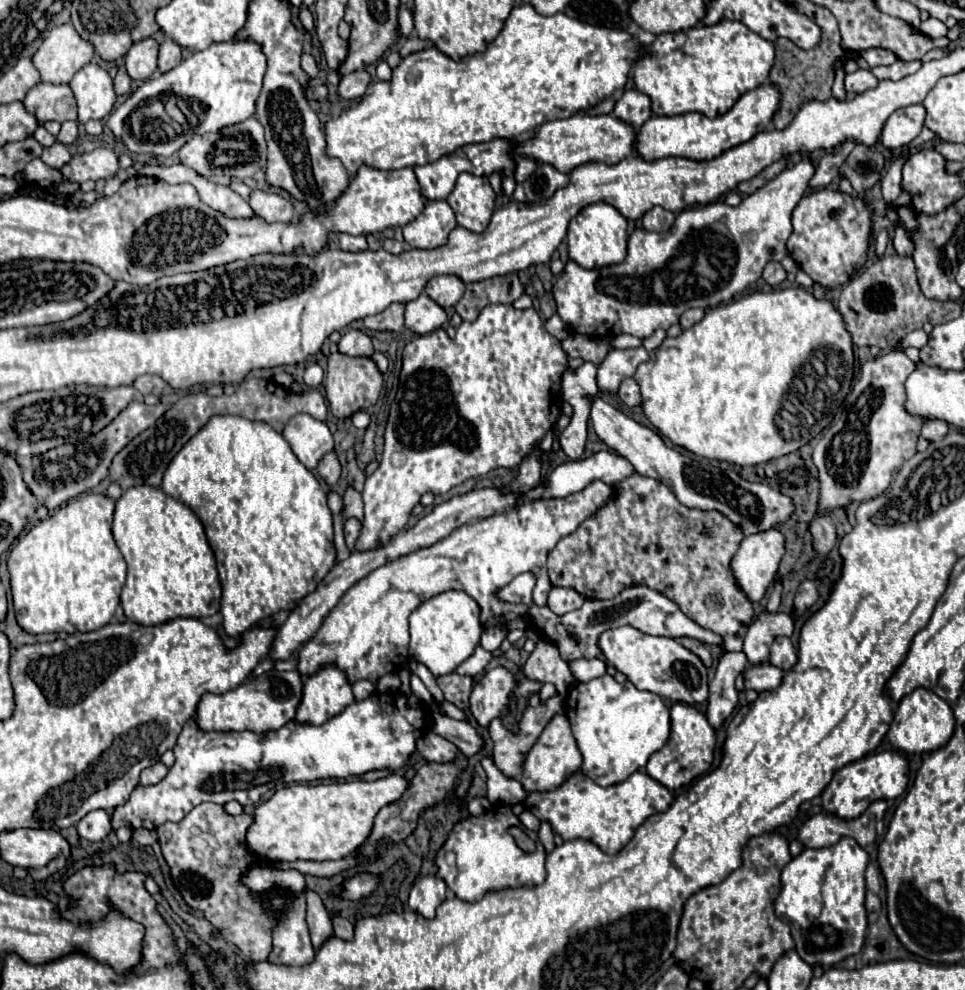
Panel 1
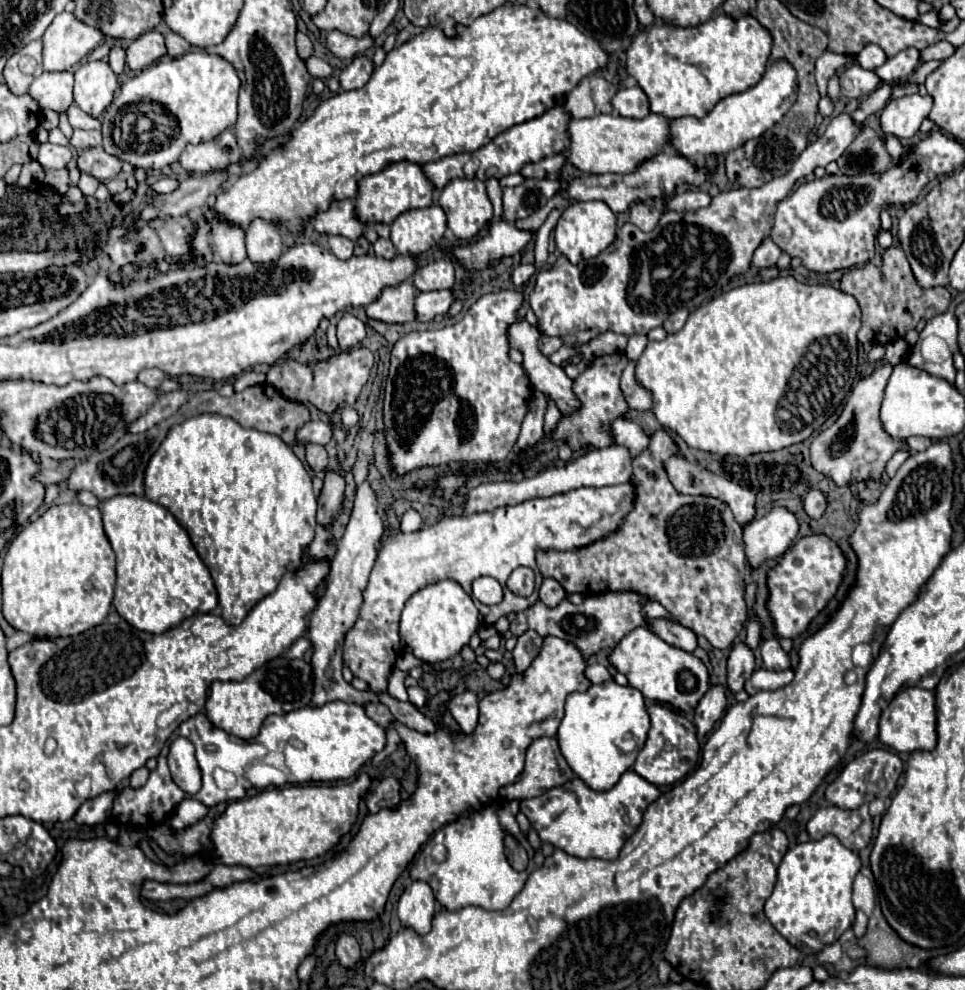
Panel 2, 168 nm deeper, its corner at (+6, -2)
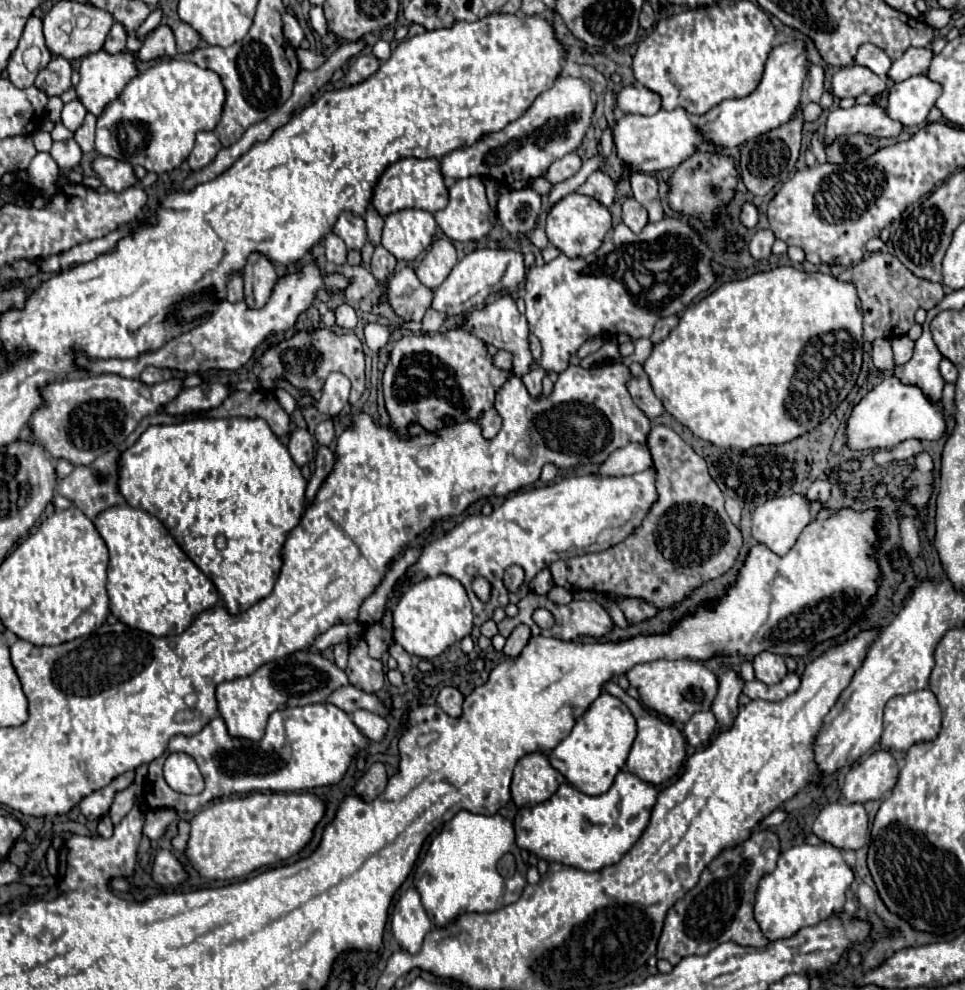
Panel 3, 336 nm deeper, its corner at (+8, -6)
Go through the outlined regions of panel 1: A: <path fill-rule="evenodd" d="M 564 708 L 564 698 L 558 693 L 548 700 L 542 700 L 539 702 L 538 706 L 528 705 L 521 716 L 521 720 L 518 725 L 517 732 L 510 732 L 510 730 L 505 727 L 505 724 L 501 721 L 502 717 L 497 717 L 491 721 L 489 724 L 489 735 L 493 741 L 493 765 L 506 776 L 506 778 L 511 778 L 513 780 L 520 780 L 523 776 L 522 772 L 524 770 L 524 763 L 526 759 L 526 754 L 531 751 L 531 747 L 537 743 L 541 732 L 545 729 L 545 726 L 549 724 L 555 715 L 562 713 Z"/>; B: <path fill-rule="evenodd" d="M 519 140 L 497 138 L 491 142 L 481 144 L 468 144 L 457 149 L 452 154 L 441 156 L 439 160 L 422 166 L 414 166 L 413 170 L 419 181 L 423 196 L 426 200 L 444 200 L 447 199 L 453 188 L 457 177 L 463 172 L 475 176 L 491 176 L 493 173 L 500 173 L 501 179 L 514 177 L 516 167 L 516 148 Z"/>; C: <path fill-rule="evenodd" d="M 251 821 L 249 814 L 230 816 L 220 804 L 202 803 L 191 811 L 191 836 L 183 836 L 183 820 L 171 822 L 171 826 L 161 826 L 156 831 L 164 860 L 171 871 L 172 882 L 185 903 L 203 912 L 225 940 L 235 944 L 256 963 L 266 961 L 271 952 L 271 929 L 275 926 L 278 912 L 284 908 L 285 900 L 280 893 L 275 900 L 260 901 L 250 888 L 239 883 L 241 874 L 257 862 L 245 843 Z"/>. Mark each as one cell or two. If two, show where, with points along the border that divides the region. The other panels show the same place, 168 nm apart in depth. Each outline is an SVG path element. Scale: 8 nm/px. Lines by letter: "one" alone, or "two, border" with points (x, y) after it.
A: one
B: one
C: one

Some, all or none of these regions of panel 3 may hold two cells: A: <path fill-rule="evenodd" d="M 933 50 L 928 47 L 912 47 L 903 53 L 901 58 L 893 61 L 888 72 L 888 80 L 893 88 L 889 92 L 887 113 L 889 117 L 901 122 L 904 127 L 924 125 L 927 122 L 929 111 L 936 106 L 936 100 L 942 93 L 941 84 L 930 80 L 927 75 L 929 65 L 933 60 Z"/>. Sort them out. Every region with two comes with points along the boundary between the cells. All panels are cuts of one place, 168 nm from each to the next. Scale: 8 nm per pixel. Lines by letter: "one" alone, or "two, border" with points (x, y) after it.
A: two, border (922, 74), (916, 73), (892, 83)

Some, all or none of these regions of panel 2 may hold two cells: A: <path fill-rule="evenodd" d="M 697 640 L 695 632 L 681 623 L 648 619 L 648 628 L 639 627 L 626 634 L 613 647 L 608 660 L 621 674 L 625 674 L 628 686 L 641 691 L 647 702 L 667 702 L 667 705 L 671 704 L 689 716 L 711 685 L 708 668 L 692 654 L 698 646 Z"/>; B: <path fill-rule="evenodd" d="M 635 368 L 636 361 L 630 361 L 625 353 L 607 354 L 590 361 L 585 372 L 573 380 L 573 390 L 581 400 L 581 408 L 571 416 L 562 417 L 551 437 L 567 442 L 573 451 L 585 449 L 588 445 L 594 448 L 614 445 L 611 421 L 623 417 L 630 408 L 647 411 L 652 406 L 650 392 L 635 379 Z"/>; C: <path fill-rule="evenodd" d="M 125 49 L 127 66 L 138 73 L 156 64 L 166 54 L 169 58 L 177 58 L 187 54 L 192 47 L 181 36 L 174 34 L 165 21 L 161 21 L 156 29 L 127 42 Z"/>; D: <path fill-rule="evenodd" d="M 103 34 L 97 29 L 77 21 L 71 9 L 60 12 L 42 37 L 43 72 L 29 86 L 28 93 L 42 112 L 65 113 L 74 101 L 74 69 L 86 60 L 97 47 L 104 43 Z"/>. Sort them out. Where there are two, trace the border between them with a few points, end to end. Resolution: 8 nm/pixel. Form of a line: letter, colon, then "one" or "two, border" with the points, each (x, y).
A: two, border (648, 629), (654, 631), (671, 645), (691, 653)
B: two, border (630, 361), (623, 369), (619, 379), (619, 388), (628, 408)
C: two, border (155, 31), (163, 37), (167, 53)
D: two, border (43, 71), (60, 72), (70, 70), (72, 72)

